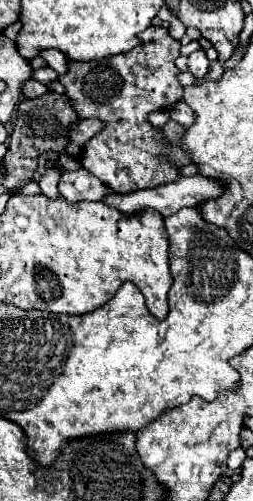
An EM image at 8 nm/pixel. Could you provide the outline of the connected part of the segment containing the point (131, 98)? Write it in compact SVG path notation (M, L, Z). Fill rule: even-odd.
M149 26L145 32L141 32L139 38L143 42L137 48L133 48L131 52L123 52L119 56L111 56L107 60L91 60L91 64L75 64L69 60L69 72L65 76L59 76L59 82L65 86L67 96L79 118L93 118L93 116L97 118L99 114L103 114L107 128L85 144L81 166L89 170L95 178L99 178L103 184L107 184L113 192L119 194L127 194L143 188L155 188L159 184L179 178L177 168L163 168L159 160L155 160L155 148L151 148L151 144L159 144L163 136L157 128L153 128L147 122L147 114L155 110L167 110L183 96L183 86L177 80L179 70L175 68L175 58L179 56L181 44L175 38L171 38L163 26Z

